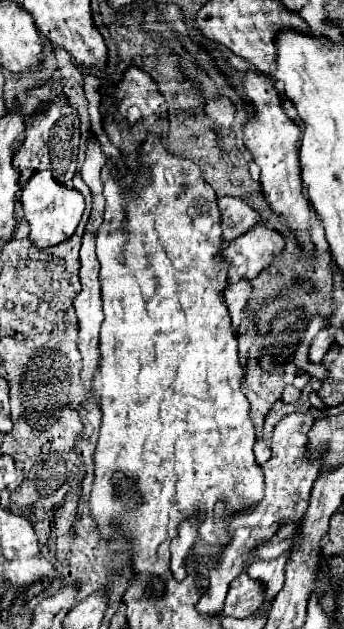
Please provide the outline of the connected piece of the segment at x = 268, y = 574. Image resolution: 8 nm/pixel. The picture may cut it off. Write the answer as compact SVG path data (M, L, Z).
M289 553L279 555L271 561L257 561L247 569L247 573L255 579L261 579L267 585L267 599L273 599L279 589L283 589L283 577L285 577L285 563L289 559Z

